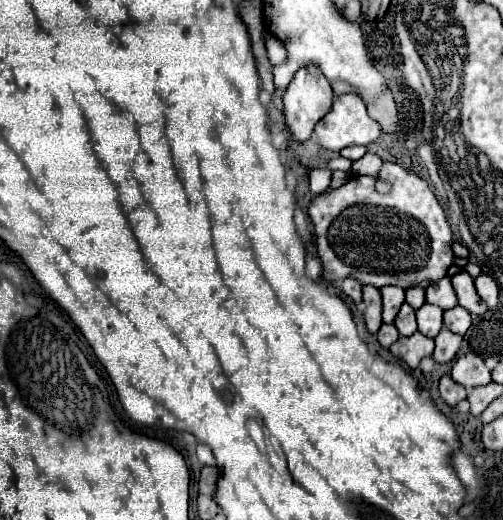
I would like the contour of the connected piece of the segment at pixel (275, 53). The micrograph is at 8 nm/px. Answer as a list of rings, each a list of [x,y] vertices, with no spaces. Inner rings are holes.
[[[273,36],[265,40],[267,55],[272,66],[283,63],[286,59],[286,49],[282,42]]]

